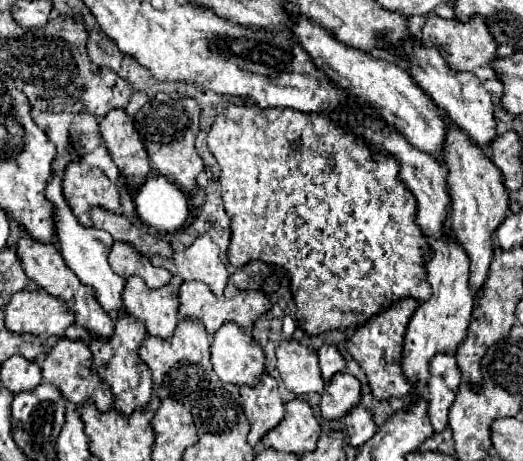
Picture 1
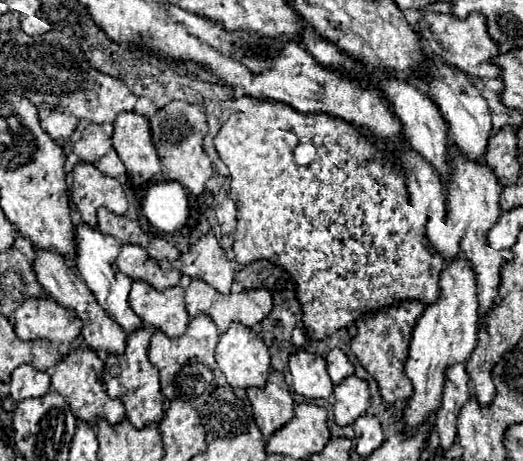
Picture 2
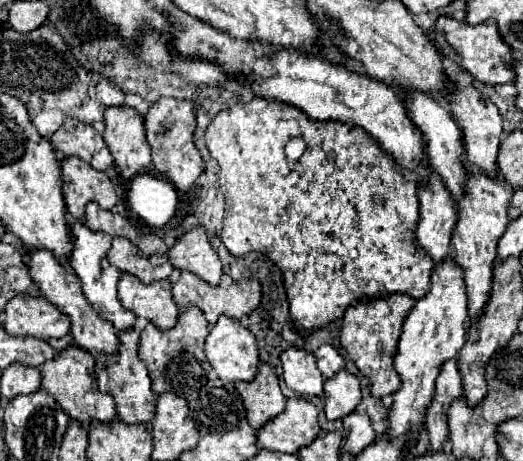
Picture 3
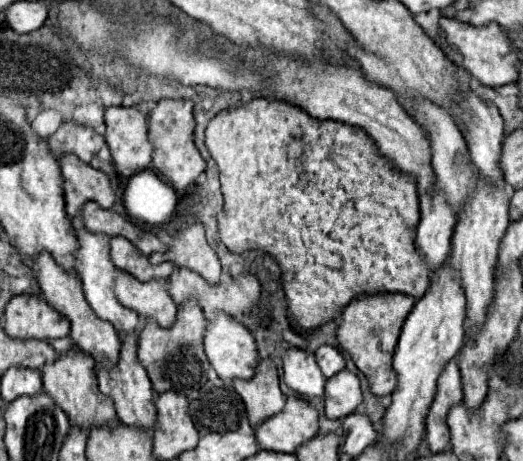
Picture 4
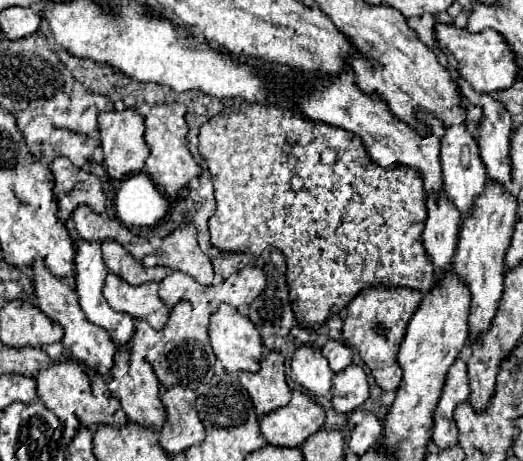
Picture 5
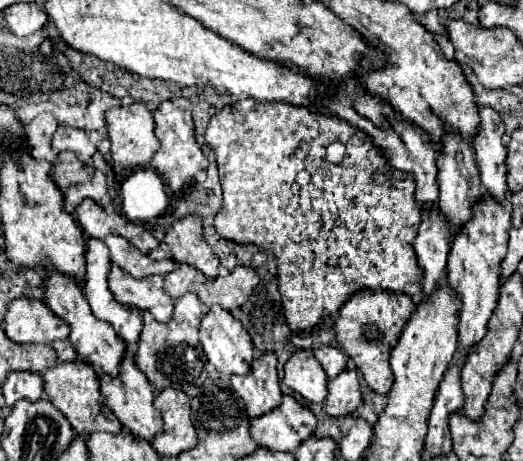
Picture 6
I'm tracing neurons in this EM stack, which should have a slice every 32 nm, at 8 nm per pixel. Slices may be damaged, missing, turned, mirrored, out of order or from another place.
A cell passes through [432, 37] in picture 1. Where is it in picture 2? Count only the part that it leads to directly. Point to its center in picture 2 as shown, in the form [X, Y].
[465, 44]

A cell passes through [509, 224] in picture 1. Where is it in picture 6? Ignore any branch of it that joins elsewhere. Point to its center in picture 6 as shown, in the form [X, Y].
[522, 239]

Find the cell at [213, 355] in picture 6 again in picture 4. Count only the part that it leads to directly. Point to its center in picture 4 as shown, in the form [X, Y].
[230, 348]

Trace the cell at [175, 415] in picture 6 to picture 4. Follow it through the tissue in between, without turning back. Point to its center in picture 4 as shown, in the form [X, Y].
[175, 432]

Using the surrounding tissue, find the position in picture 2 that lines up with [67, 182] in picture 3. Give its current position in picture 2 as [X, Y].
[76, 187]

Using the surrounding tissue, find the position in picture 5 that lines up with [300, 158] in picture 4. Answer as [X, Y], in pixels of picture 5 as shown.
[293, 163]

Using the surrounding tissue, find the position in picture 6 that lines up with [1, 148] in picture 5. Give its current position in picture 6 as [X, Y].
[8, 143]

